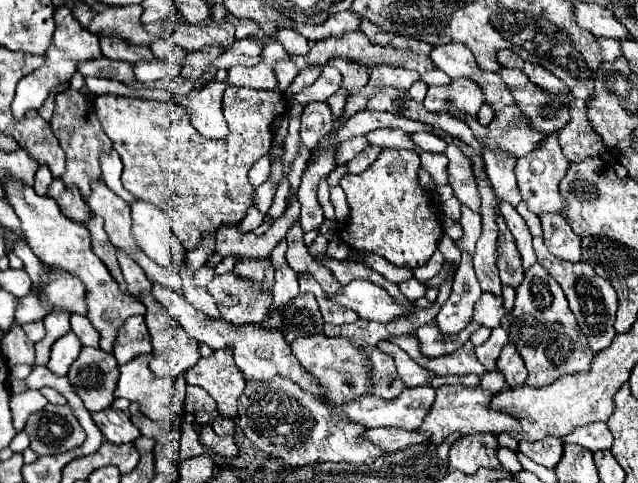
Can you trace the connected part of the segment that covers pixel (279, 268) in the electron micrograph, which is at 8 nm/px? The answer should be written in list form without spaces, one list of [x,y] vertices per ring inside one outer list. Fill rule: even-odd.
[[[283,240],[271,252],[271,262],[275,268],[275,284],[273,284],[273,306],[275,308],[283,308],[291,298],[295,298],[299,294],[297,274],[287,264],[285,254],[287,254],[287,242]]]

